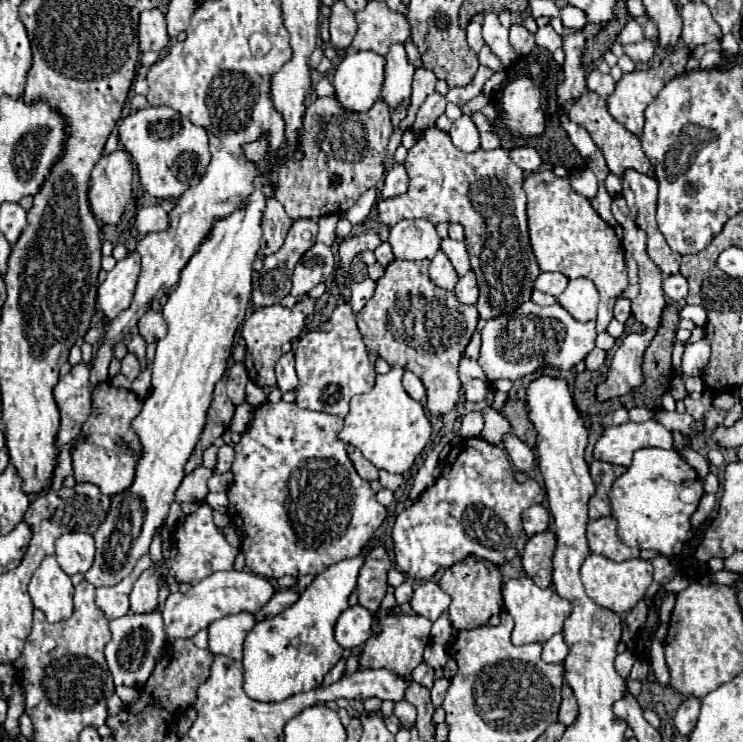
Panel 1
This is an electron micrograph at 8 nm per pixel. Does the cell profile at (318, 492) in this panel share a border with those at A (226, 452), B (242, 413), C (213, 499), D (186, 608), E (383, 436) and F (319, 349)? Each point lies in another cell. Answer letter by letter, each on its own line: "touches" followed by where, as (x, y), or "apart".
A: touches (233, 458)
B: touches (250, 421)
C: touches (228, 502)
D: touches (257, 574)
E: touches (340, 431)
F: touches (318, 410)

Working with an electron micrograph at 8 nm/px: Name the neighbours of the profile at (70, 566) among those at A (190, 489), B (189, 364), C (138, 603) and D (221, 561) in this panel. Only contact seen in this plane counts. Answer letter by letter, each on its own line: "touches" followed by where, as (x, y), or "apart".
A: apart
B: touches (94, 553)
C: apart
D: apart

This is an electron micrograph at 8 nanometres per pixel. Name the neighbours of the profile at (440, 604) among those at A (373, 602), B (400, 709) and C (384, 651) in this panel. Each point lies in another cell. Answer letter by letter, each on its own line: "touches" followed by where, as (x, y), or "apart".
A: apart
B: apart
C: touches (423, 616)

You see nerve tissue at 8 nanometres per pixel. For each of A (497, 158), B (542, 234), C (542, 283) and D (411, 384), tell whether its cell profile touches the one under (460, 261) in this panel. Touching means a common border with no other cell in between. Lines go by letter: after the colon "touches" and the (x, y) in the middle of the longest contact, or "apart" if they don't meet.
A: touches (468, 254)
B: apart
C: apart
D: apart

